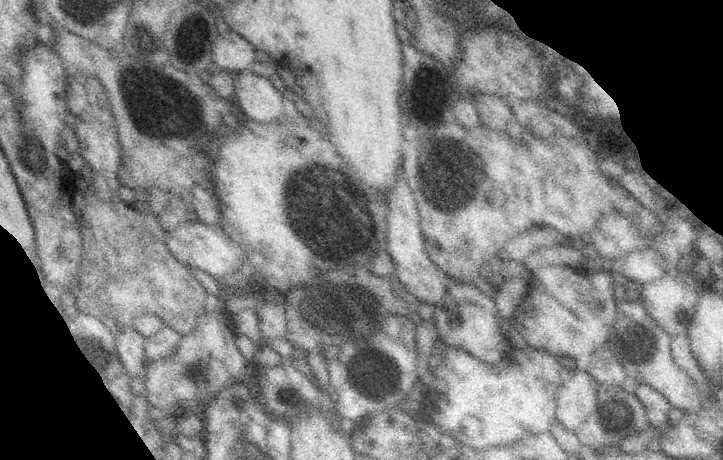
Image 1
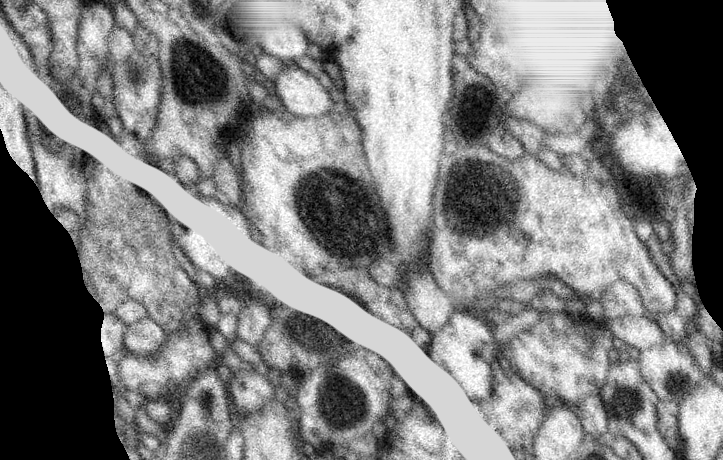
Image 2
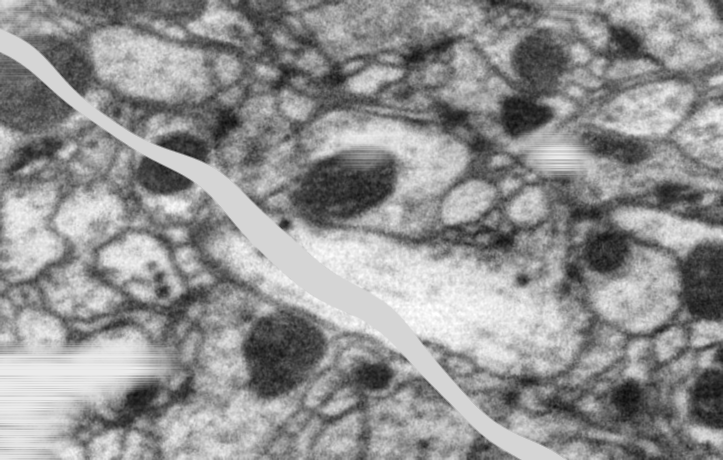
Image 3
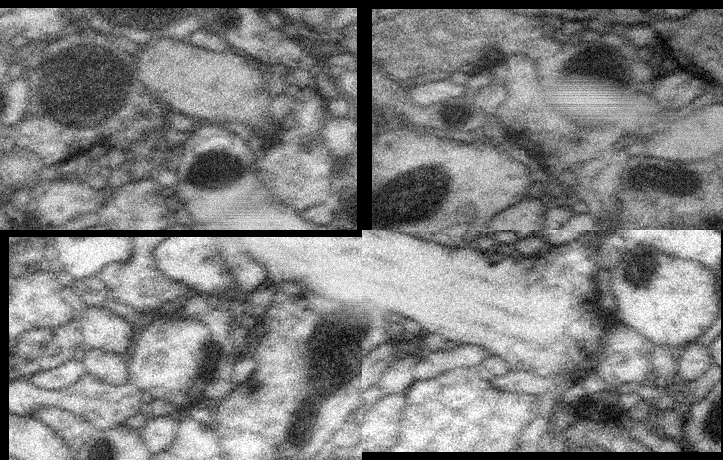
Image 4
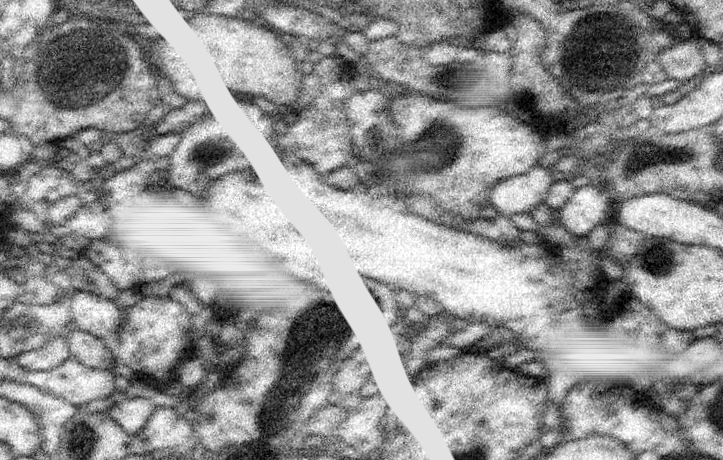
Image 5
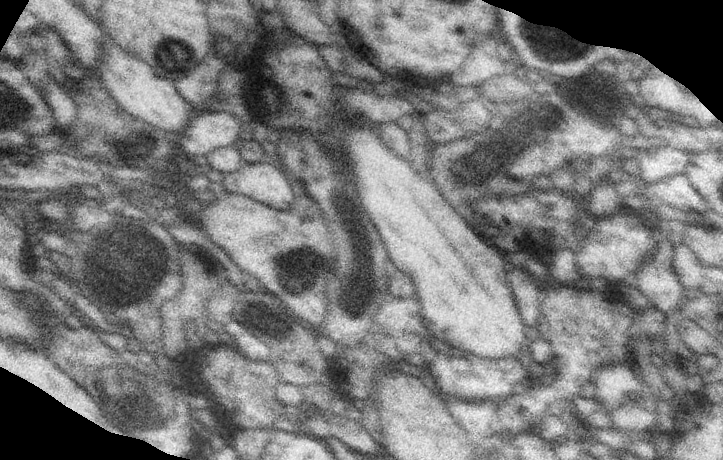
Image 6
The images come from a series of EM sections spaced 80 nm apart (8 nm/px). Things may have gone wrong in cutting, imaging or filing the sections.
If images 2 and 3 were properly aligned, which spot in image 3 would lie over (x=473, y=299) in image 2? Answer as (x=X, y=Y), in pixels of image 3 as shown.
(x=197, y=308)

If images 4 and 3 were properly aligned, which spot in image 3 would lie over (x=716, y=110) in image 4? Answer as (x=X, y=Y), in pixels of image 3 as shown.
(x=662, y=85)

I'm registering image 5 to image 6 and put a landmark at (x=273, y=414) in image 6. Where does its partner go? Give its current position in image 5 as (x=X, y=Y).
(x=392, y=2)

